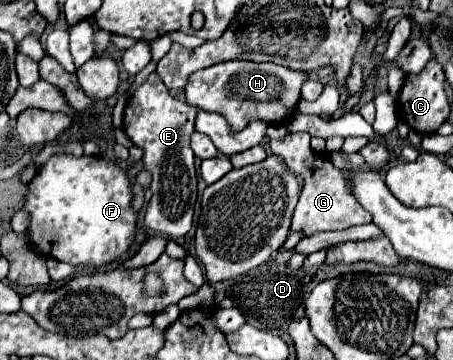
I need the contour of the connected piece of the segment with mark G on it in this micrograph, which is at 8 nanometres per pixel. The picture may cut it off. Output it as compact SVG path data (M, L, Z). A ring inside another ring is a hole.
M290 133L290 135L286 135L286 139L270 141L270 149L274 155L280 155L286 161L290 171L304 177L304 191L296 205L290 231L302 231L302 235L312 235L318 231L348 229L352 225L364 225L364 223L372 221L370 213L364 211L362 205L352 195L346 175L342 171L334 169L330 159L318 157L312 151L310 133Z

